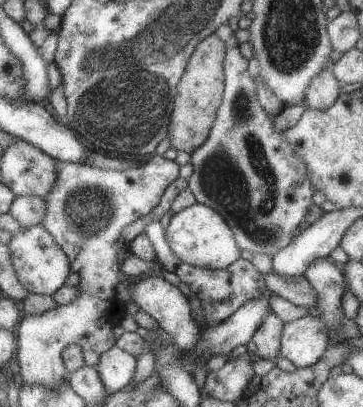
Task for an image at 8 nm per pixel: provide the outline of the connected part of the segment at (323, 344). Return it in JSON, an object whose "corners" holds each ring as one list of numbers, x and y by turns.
{"corners":[[304,316,294,321,284,323,280,338,280,355,293,362,297,368,305,368,314,365,325,354,330,345,328,330,318,317]]}

